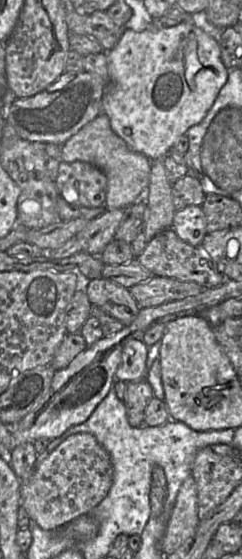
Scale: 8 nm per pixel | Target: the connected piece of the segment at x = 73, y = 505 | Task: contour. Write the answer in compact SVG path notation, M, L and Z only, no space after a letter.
M77 433L58 445L50 455L34 470L27 484L20 487L21 506L31 520L44 530L53 530L89 513L108 494L113 481L113 467L108 452L90 433Z

